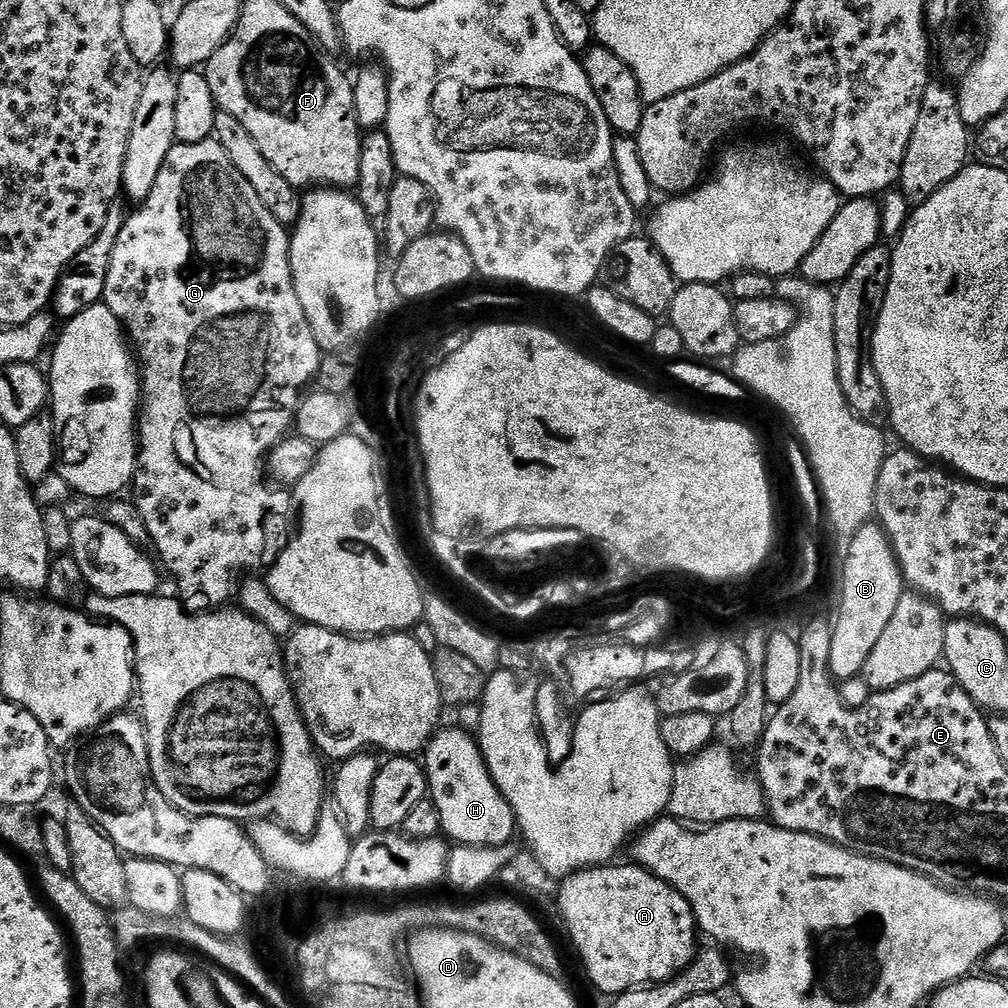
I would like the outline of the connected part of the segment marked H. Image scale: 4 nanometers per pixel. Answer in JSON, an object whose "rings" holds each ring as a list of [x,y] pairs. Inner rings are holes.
{"rings":[[[451,726],[445,732],[437,731],[423,749],[422,763],[428,776],[430,798],[438,806],[438,814],[442,818],[442,832],[449,841],[457,840],[457,845],[470,848],[499,848],[500,845],[509,843],[513,839],[512,835],[517,835],[518,825],[514,810],[493,782],[484,755],[480,753],[479,743],[467,731],[456,726]]]}

